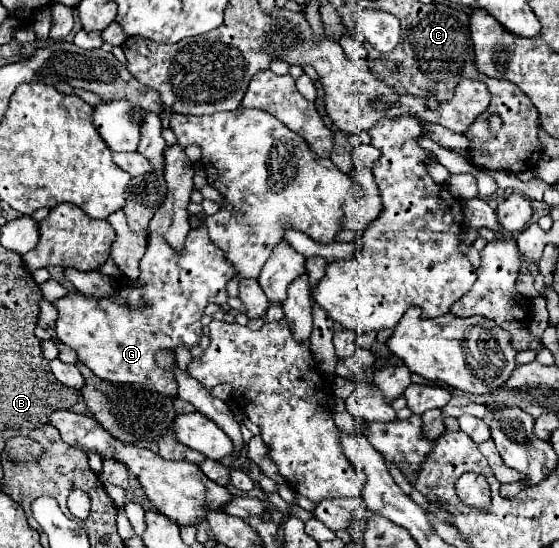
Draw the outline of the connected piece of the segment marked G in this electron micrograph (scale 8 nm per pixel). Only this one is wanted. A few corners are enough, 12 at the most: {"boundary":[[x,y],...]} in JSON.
{"boundary":[[205,215],[141,275],[53,301],[57,337],[101,379],[177,397],[161,349],[195,347],[237,277]]}

